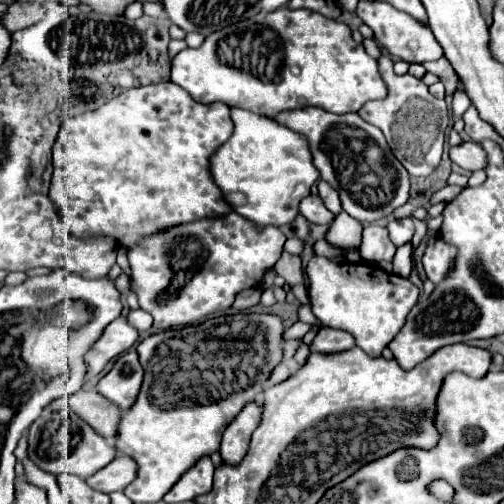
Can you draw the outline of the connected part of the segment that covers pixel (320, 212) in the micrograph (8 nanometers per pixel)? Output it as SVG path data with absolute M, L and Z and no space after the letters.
M307 196L307 198L303 198L303 202L301 202L301 214L309 220L309 222L313 222L313 224L331 224L331 220L335 218L327 208L325 208L325 204L321 204L321 200L319 200L319 196Z

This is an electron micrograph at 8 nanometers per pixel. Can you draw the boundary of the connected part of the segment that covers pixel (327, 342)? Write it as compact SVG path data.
M321 328L311 344L313 352L319 354L335 354L335 352L345 352L355 346L355 340L351 334L343 330L333 330L333 328Z

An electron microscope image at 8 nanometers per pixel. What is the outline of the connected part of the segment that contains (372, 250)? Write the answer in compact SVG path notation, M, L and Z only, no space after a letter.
M367 226L363 232L363 244L361 244L361 258L369 262L391 262L395 256L395 246L389 240L389 232L383 226Z

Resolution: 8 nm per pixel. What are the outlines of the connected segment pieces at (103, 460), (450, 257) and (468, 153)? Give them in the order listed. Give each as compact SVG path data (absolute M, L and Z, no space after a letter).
M67 408L61 412L45 410L39 416L39 420L35 420L29 428L29 452L27 454L35 462L35 466L39 466L41 470L51 472L55 476L59 476L63 472L71 472L71 474L89 478L117 456L117 448L109 440L105 440L101 434L97 434L79 416L77 416L77 422L73 424L75 428L73 428L73 436L71 436L69 420L71 420L71 412Z
M437 240L431 246L429 256L425 256L425 272L433 284L439 284L449 276L455 264L455 256L457 256L457 248L453 244Z
M463 142L455 148L451 148L449 156L455 164L459 164L461 168L465 168L469 172L483 170L487 166L487 152L477 142Z

